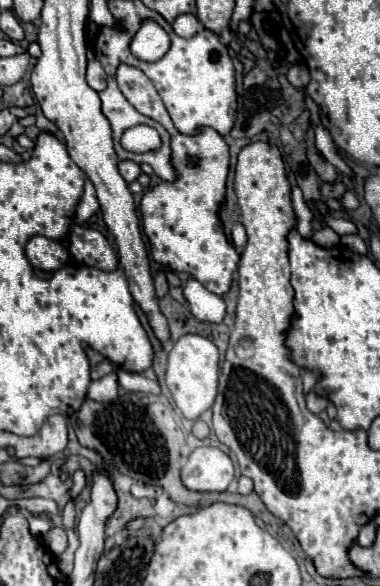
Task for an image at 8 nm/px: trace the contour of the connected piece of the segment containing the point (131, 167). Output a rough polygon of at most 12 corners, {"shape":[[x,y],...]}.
{"shape":[[130,160],[120,162],[122,178],[128,184],[140,176],[140,166]]}

